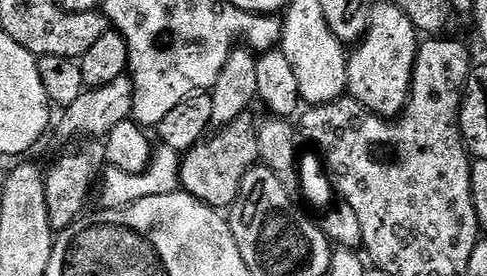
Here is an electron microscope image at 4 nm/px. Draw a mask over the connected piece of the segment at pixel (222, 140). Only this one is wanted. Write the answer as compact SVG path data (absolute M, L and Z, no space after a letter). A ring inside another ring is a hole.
M253 114L236 117L227 127L215 130L205 141L197 143L191 151L181 156L182 168L178 171L177 182L181 190L187 191L202 203L215 209L229 208L238 195L244 177L259 162L258 128Z

